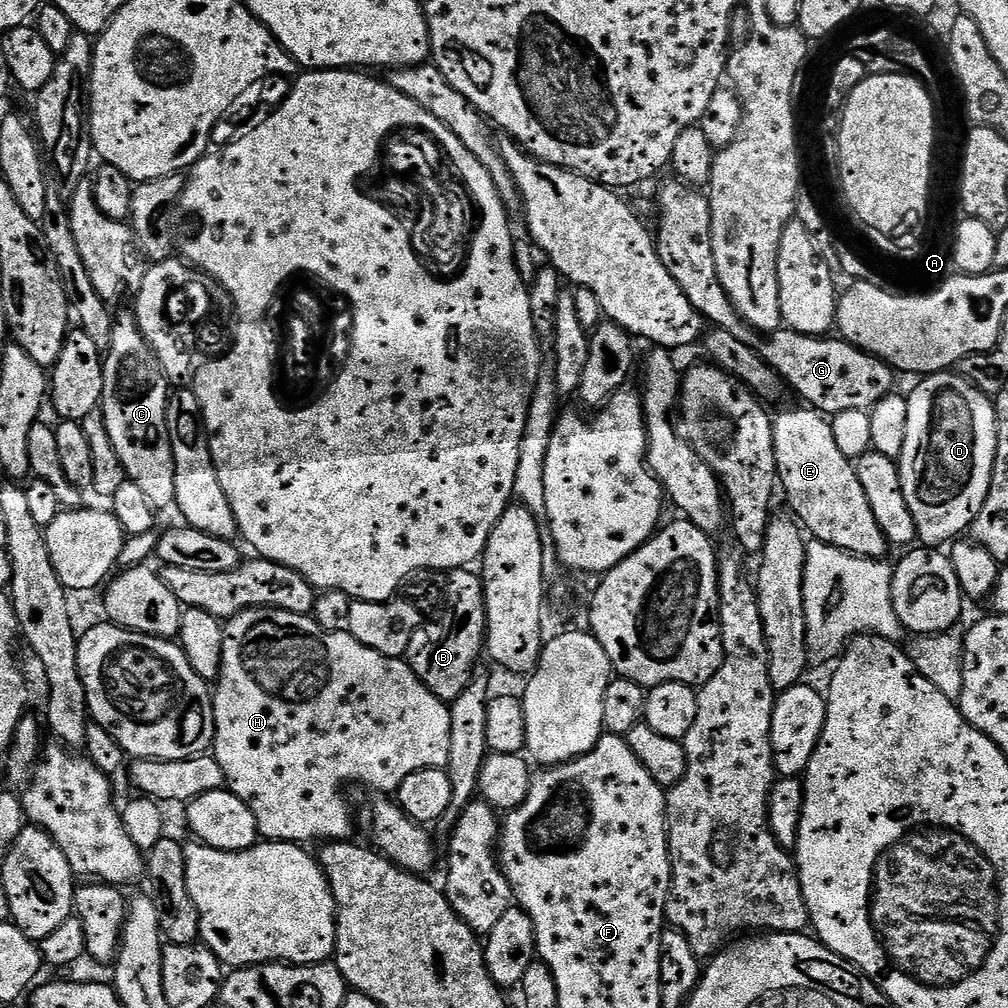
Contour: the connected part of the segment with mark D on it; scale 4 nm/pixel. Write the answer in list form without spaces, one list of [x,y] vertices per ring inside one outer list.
[[[955,371],[933,372],[921,380],[924,381],[913,392],[907,393],[906,446],[902,446],[898,461],[900,481],[902,494],[906,494],[906,506],[910,506],[910,514],[914,514],[919,543],[924,546],[944,546],[940,544],[947,545],[971,529],[974,518],[988,497],[998,446],[996,406],[993,397],[975,388],[965,376]]]

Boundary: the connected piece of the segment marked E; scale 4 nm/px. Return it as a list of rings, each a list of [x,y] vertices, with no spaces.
[[[799,407],[775,413],[772,422],[778,480],[782,492],[788,495],[791,511],[822,543],[868,560],[884,560],[890,545],[874,518],[874,510],[870,510],[870,502],[866,502],[866,490],[858,482],[853,461],[838,450],[831,423],[815,408]]]

